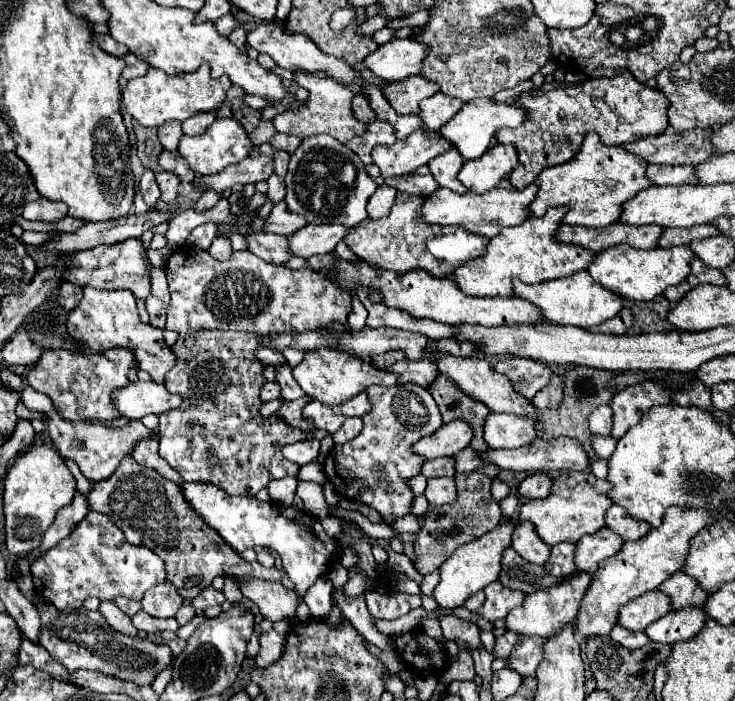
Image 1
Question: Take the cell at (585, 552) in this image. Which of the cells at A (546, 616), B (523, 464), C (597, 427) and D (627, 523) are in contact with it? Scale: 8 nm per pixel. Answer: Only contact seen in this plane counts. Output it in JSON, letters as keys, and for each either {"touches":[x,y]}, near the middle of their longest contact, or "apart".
{"A":{"touches":[586,572]},"B":"apart","C":"apart","D":{"touches":[615,532]}}

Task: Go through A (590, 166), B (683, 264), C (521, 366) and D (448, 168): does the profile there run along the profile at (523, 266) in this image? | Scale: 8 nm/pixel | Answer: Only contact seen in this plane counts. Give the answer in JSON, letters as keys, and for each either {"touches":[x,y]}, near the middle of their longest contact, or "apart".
{"A":{"touches":[555,205]},"B":{"touches":[592,260]},"C":"apart","D":"apart"}

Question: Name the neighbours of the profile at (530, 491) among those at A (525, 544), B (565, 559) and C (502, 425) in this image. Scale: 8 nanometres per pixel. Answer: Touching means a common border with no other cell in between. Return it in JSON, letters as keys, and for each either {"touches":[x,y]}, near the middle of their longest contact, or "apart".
{"A":"apart","B":"apart","C":"apart"}

